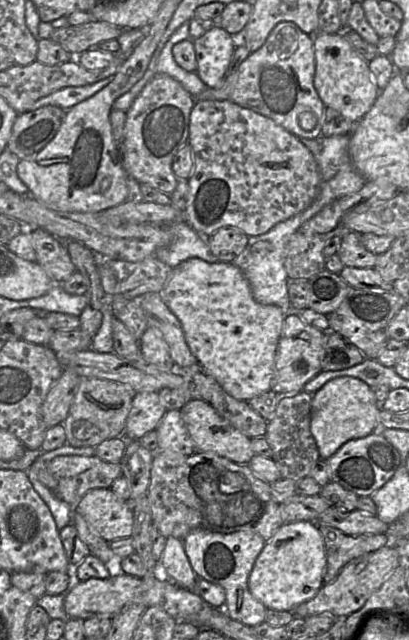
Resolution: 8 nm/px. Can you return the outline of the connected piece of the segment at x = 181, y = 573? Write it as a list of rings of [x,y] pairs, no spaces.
[[[169,536],[166,538],[166,546],[158,560],[161,572],[165,573],[169,580],[189,591],[196,591],[197,575],[185,552],[182,540]]]

